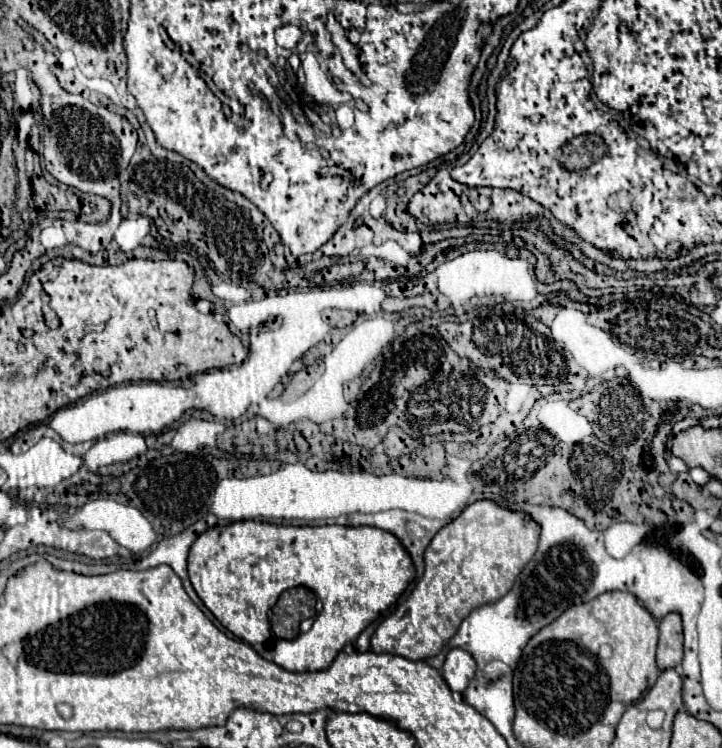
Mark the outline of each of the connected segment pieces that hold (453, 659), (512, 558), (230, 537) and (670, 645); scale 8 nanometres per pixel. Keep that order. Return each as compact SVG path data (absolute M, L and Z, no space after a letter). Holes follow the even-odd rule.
M451 649L445 665L443 665L443 679L455 693L465 693L471 679L475 677L475 661L473 657L463 649Z
M477 501L469 505L457 519L453 519L449 525L445 525L429 543L425 549L425 573L417 581L415 589L409 593L409 597L389 615L373 633L371 637L371 649L375 653L393 653L401 655L411 661L425 661L429 657L435 657L449 639L457 633L461 621L477 607L487 605L489 601L501 599L515 583L521 569L527 565L527 561L535 555L539 541L539 525L531 521L523 513L513 513L503 507L499 507L493 501Z
M237 521L225 527L207 529L197 537L189 551L189 579L205 607L229 629L235 637L249 643L261 657L273 661L289 671L321 671L333 663L333 657L347 645L353 643L359 633L373 623L383 611L397 603L399 595L415 577L415 567L409 553L399 539L377 527L279 527L259 521ZM293 585L305 585L321 597L323 611L315 617L313 629L301 633L293 641L273 639L269 629L269 609L273 601Z
M671 613L659 623L659 645L657 645L657 667L671 669L683 661L683 629L681 617Z

